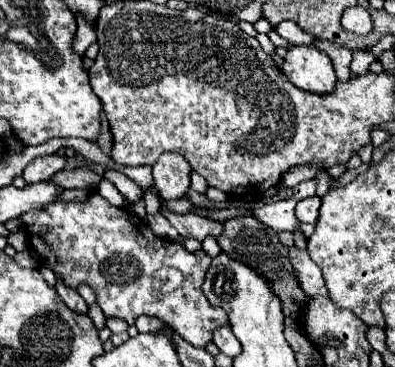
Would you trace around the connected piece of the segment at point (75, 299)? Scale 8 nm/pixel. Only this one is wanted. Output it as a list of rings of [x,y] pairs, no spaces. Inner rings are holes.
[[[57,281],[57,293],[65,301],[65,305],[75,313],[87,313],[87,303],[79,293],[73,293],[73,289],[61,289],[61,281]]]

